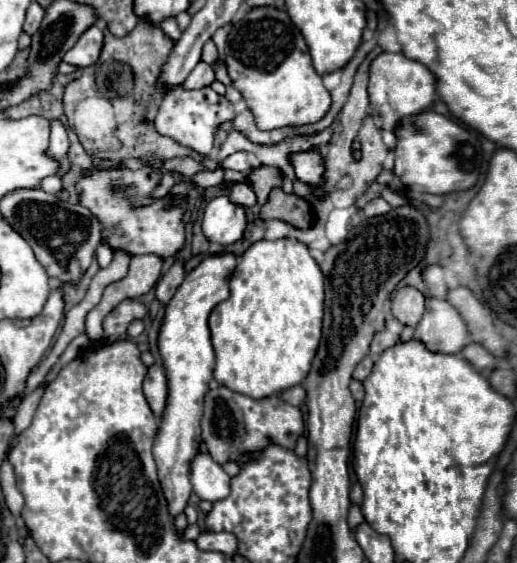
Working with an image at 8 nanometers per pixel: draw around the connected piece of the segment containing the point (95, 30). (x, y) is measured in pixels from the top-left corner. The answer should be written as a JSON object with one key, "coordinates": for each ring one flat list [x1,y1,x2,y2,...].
{"coordinates":[[93,25,79,37,77,45,69,49,69,53,65,53,63,59,65,63,87,67,99,59,101,47,103,47,103,29,99,25]]}

